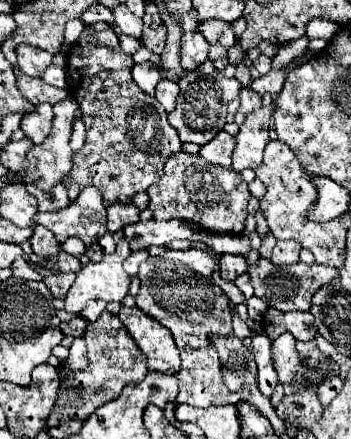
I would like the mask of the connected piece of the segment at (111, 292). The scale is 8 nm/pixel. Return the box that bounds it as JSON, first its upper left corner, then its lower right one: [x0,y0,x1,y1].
[65,238,131,314]

